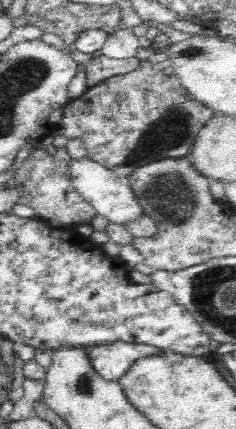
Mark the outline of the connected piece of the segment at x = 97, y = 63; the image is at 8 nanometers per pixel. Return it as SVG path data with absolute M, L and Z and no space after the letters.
M102 54L93 57L86 63L85 85L87 89L92 88L115 75L131 73L135 69L139 69L140 63L137 56L127 59L113 59Z

